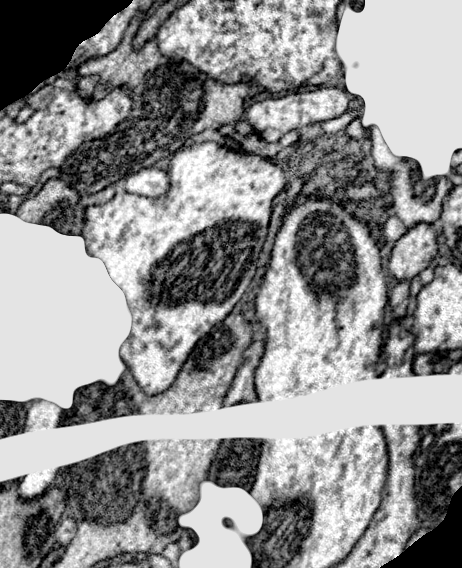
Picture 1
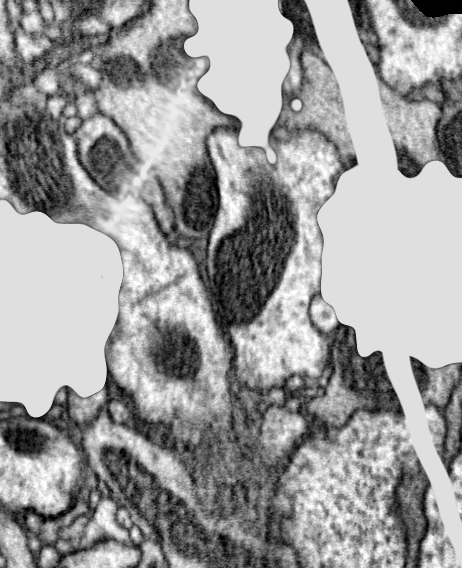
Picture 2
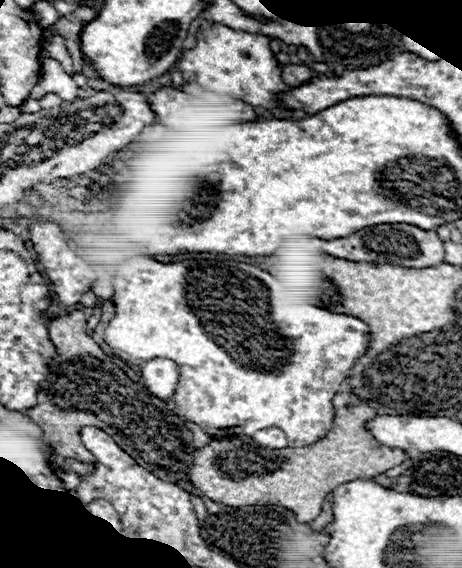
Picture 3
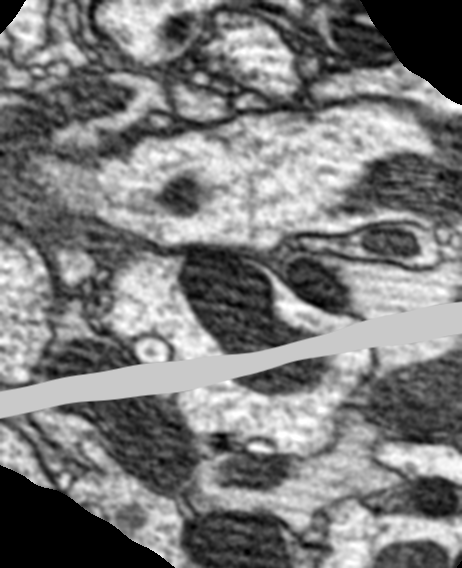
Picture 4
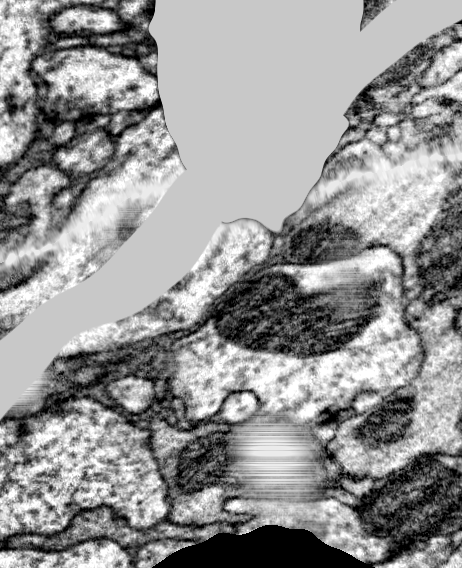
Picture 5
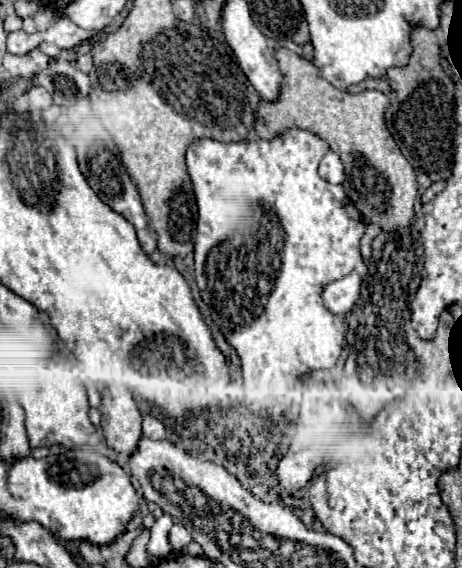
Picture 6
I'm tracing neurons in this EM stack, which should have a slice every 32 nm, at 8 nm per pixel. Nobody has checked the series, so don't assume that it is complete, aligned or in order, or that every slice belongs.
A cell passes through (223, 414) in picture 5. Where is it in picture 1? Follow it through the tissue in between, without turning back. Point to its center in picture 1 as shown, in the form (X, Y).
(153, 182)

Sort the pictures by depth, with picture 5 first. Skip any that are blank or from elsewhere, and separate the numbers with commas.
5, 4, 2, 3, 6, 1

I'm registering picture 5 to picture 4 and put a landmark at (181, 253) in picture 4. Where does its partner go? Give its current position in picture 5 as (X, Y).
(206, 317)

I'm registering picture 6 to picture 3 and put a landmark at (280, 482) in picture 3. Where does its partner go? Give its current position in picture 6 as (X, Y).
(364, 137)

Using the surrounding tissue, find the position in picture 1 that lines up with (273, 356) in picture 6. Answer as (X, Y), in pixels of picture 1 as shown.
(244, 182)

